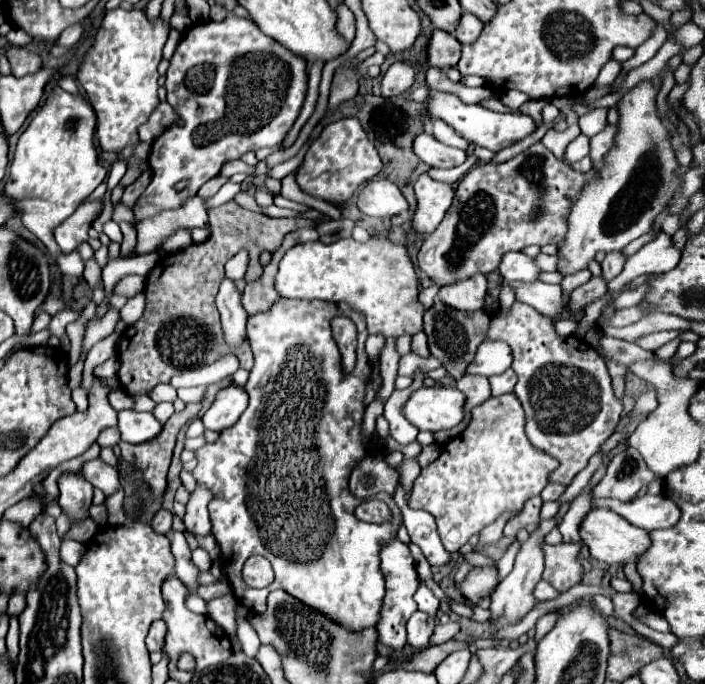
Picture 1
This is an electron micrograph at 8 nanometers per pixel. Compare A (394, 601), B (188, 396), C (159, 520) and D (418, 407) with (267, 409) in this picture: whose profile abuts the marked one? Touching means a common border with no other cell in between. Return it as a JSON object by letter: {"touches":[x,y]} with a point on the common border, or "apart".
{"A":{"touches":[383,578]},"B":"apart","C":"apart","D":"apart"}

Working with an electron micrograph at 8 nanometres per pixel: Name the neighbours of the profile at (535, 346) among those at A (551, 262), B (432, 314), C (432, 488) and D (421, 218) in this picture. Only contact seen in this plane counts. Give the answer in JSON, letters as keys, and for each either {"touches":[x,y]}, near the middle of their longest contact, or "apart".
{"A":"apart","B":{"touches":[486,328]},"C":{"touches":[528,438]},"D":"apart"}

